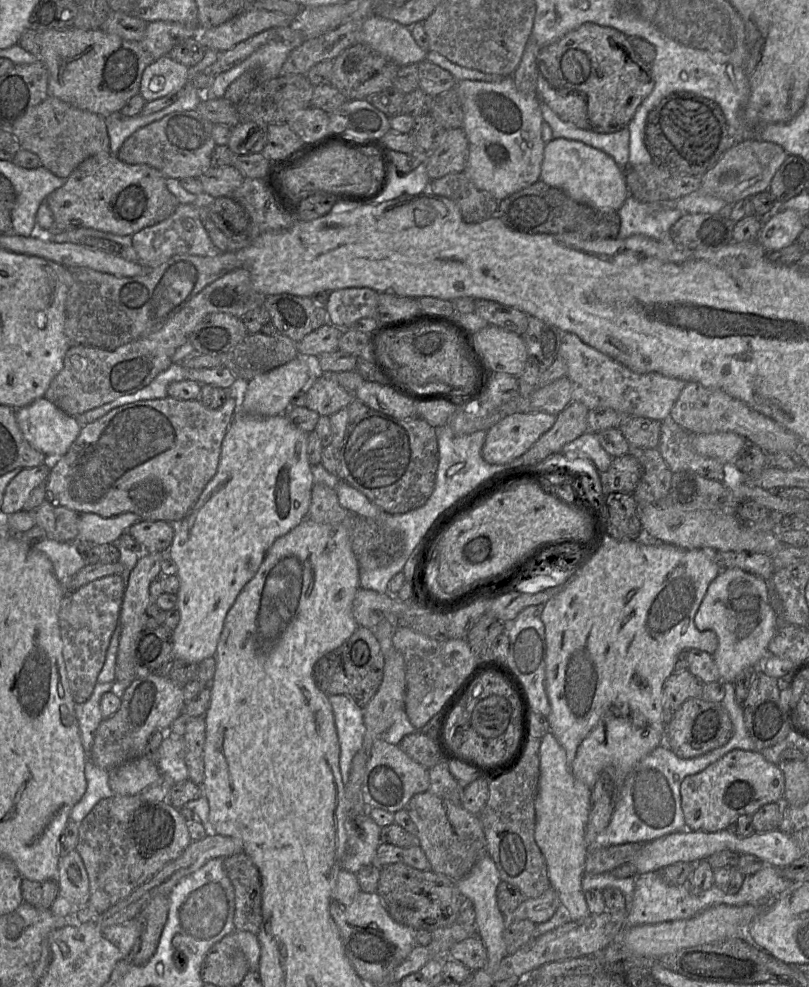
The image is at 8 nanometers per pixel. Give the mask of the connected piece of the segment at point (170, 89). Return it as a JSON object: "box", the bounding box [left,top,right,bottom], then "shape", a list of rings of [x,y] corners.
{"box":[139,56,190,102],"shape":[[[163,56],[145,68],[139,94],[146,102],[151,102],[181,91],[190,78],[190,68],[169,56]]]}

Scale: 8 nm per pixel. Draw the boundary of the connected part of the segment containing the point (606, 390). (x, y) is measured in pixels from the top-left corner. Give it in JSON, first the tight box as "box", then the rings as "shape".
{"box":[557,333,687,421],"shape":[[[564,333],[557,357],[567,365],[572,385],[572,401],[581,402],[589,410],[610,408],[628,417],[644,417],[658,421],[670,419],[670,412],[687,382],[657,372],[639,374],[585,344],[576,334]]]}

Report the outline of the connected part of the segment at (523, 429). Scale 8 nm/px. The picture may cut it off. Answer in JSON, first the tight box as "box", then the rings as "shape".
{"box":[482,412,557,465],"shape":[[[544,412],[506,416],[487,431],[482,458],[492,465],[512,462],[550,430],[556,419],[557,415]]]}

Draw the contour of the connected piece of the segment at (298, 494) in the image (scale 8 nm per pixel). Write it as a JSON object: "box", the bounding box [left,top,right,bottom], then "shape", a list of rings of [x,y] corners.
{"box":[169,411,314,663],"shape":[[[238,411],[222,442],[214,477],[188,514],[175,525],[169,555],[177,564],[180,587],[177,608],[180,621],[173,630],[173,657],[200,663],[215,656],[229,609],[242,588],[258,571],[274,541],[300,524],[308,513],[314,485],[307,454],[308,433],[292,424],[285,414],[257,416]]]}

